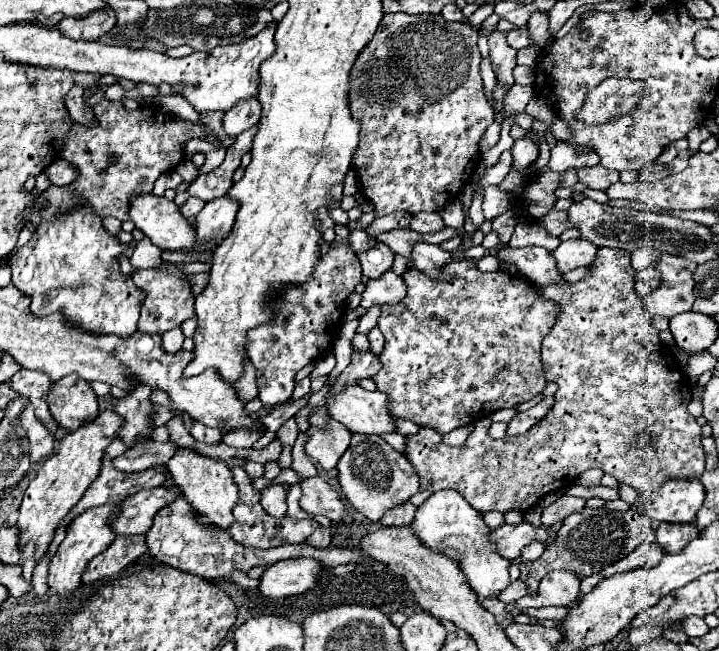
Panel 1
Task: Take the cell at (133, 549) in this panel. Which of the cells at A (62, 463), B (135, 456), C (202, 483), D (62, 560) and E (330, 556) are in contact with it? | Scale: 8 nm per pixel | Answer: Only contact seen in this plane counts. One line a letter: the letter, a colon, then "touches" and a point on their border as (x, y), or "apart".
A: apart
B: apart
C: apart
D: touches (95, 556)
E: touches (146, 543)

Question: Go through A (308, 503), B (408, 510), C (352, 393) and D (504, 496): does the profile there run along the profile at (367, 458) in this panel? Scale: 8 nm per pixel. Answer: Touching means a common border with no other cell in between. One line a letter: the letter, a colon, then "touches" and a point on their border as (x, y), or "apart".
A: touches (342, 496)
B: touches (391, 508)
C: touches (366, 434)
D: touches (414, 469)

